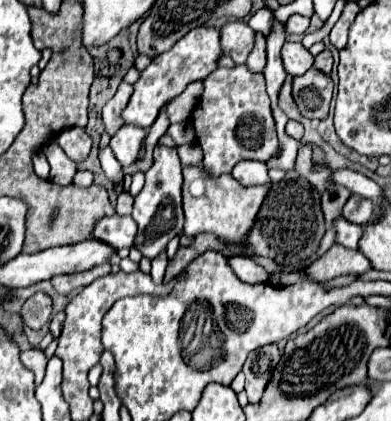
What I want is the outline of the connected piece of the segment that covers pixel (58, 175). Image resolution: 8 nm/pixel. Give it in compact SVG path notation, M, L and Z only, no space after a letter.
M49 139L49 143L43 145L43 153L51 165L49 181L53 181L55 185L71 185L77 173L77 165L63 153L55 139Z

